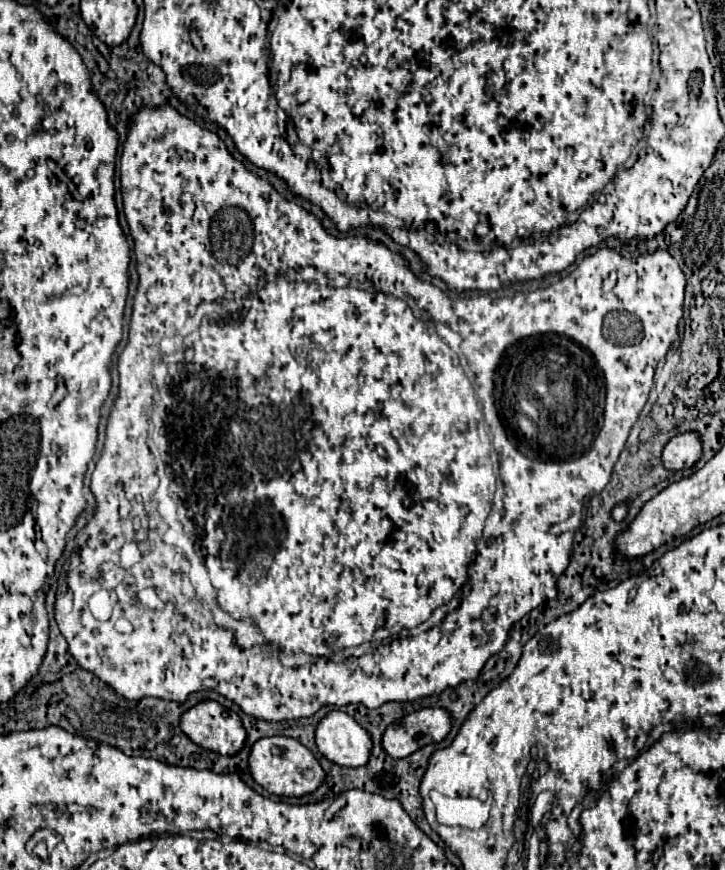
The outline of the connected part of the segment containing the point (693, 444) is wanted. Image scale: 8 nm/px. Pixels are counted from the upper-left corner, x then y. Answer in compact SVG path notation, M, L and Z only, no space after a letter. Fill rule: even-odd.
M693 432L673 436L661 454L661 464L667 470L691 468L701 458L701 440Z

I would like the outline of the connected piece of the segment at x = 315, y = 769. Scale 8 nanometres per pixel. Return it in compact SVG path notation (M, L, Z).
M265 736L251 746L249 772L257 784L277 796L303 796L317 790L323 784L325 772L317 758L295 738L289 736Z

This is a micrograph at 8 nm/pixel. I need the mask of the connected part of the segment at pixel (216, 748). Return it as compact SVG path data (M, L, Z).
M201 700L185 710L181 730L195 744L219 754L237 754L245 742L241 718L215 700Z

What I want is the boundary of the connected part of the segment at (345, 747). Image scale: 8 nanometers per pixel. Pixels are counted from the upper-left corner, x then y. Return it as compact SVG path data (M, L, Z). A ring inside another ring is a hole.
M331 710L319 720L315 742L321 756L339 766L357 768L369 762L369 734L341 710Z

